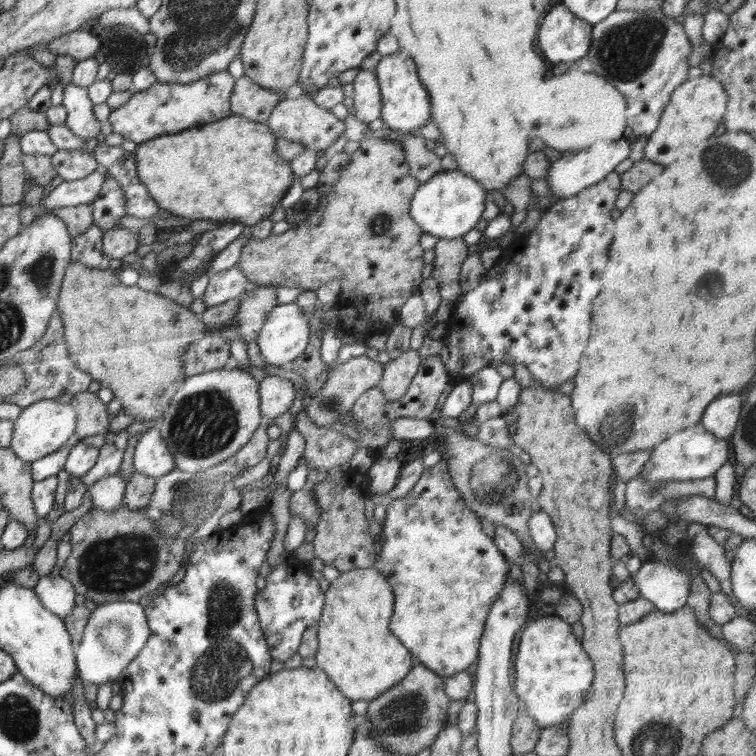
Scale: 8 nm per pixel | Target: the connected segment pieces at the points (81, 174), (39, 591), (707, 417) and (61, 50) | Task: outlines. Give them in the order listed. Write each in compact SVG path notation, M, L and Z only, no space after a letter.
M57 150L51 157L51 163L56 169L57 176L61 176L64 181L86 178L98 167L93 154L84 150Z
M44 576L33 589L44 608L51 610L62 620L65 620L65 616L70 614L71 608L76 604L74 596L77 592L72 583L61 576Z
M726 394L716 398L702 414L702 426L714 436L726 439L736 430L742 398L738 394Z
M82 28L50 41L46 45L47 50L56 56L69 54L77 61L81 61L94 57L101 48L101 39L92 30Z

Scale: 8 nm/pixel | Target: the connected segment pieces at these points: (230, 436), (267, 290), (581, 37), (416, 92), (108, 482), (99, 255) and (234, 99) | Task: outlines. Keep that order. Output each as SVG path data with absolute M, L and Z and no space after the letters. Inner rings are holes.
M233 365L220 370L210 370L210 372L204 372L194 377L187 377L158 421L162 439L174 457L175 468L187 473L206 472L210 467L233 457L252 438L260 426L263 417L259 405L259 383L250 373L241 371Z
M250 284L245 294L239 297L241 305L236 318L238 318L238 339L242 342L257 341L257 336L269 312L277 305L277 288L278 286Z
M560 2L547 12L538 29L538 44L549 66L570 64L586 56L593 25L574 17Z
M399 48L394 53L382 57L374 71L382 97L381 118L383 122L394 131L403 133L415 132L426 125L431 117L431 98L418 76L413 58L407 56Z
M121 474L106 475L88 488L87 494L92 497L94 509L114 511L124 506L126 494L125 478Z
M93 224L86 232L73 239L72 261L95 269L108 269L111 258L103 250L104 232Z
M242 75L235 80L233 86L230 101L231 114L264 123L274 107L284 98L284 94L262 88L251 78Z

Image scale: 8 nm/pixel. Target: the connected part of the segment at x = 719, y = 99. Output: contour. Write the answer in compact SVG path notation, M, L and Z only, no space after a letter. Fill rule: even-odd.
M712 76L692 78L677 86L670 95L668 104L663 110L658 126L647 138L643 158L663 164L678 162L688 158L700 142L706 142L723 122L728 97L723 84Z

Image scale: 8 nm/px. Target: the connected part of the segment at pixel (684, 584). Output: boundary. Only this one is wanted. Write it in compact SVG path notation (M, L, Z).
M644 559L631 578L641 597L653 602L657 610L673 613L687 604L691 574L686 565Z

